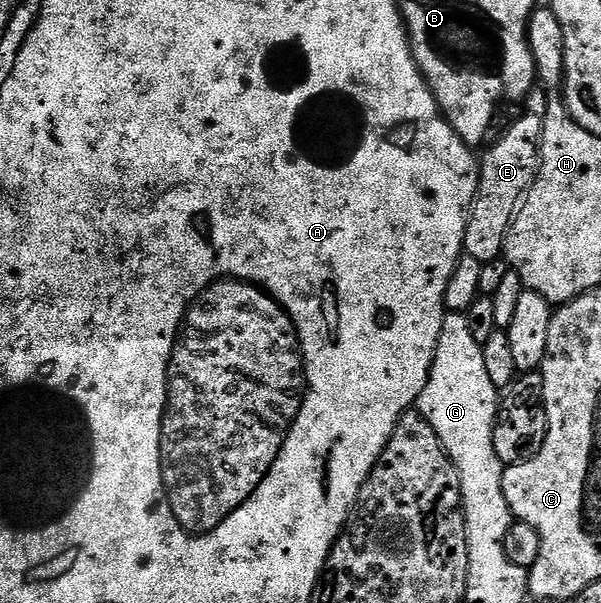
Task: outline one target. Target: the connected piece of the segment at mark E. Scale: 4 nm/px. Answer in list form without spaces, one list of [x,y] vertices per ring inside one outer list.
[[[534,88],[523,102],[525,114],[515,118],[510,123],[509,130],[486,151],[485,158],[480,158],[477,194],[469,212],[464,252],[470,253],[483,263],[496,261],[502,256],[509,226],[517,216],[523,198],[533,185],[538,169],[541,168],[541,132],[550,102],[550,98],[545,97],[544,92],[546,93],[544,88]]]

